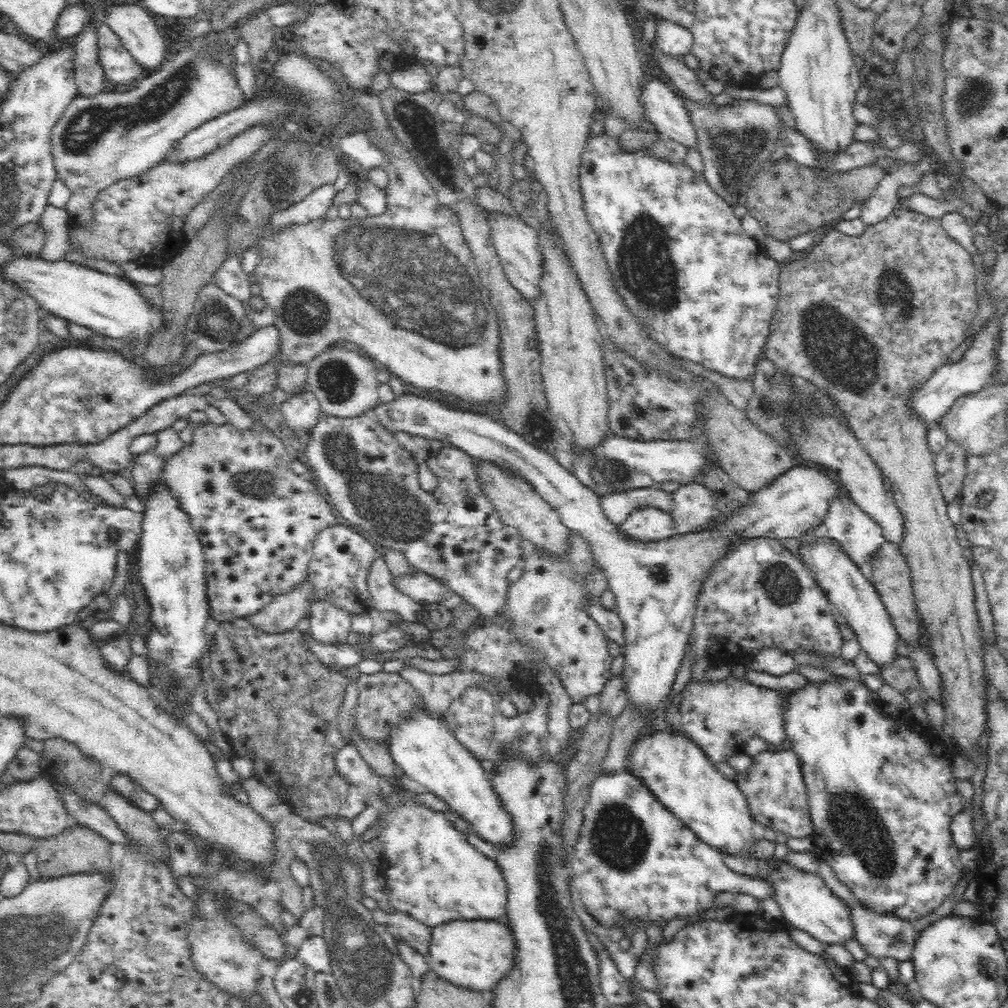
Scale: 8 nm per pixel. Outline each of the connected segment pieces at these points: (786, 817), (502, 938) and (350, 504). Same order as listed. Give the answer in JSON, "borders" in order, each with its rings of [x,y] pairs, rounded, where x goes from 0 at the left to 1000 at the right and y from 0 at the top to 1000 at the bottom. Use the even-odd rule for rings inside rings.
{"borders":[[[[784,743],[756,745],[747,752],[742,767],[732,767],[729,776],[740,791],[746,813],[777,825],[782,830],[807,830],[809,820],[801,795],[800,777],[796,772],[792,751]]],[[[482,910],[438,914],[428,920],[426,947],[429,961],[438,969],[453,977],[486,982],[497,970],[498,964],[506,960],[506,923],[502,925],[500,913],[482,912]]],[[[318,406],[314,418],[307,426],[298,426],[296,431],[301,438],[303,444],[302,448],[308,459],[309,466],[318,480],[323,484],[325,488],[325,495],[329,501],[334,504],[339,513],[341,513],[349,521],[357,522],[359,528],[361,528],[369,537],[373,538],[381,544],[391,544],[399,547],[405,557],[413,563],[413,565],[420,566],[425,570],[429,570],[438,576],[444,576],[448,584],[453,589],[458,591],[460,595],[466,598],[472,607],[474,607],[480,615],[486,617],[493,623],[501,623],[501,625],[508,625],[510,620],[506,617],[510,617],[509,608],[506,606],[506,594],[504,594],[504,587],[506,585],[507,578],[505,577],[504,567],[512,562],[517,560],[517,550],[515,550],[515,544],[517,543],[518,531],[516,525],[500,520],[494,507],[483,497],[483,494],[479,491],[478,485],[475,483],[474,477],[470,471],[470,460],[468,452],[462,447],[455,445],[454,443],[438,443],[435,447],[427,446],[423,452],[423,456],[419,456],[419,460],[423,460],[423,464],[427,465],[427,468],[431,469],[434,473],[434,480],[431,480],[431,484],[419,484],[419,460],[415,460],[415,456],[411,454],[408,445],[403,444],[401,440],[395,438],[395,435],[391,430],[385,429],[382,425],[376,423],[374,418],[368,414],[364,409],[357,410],[353,413],[336,414],[325,411],[321,406]]]]}

